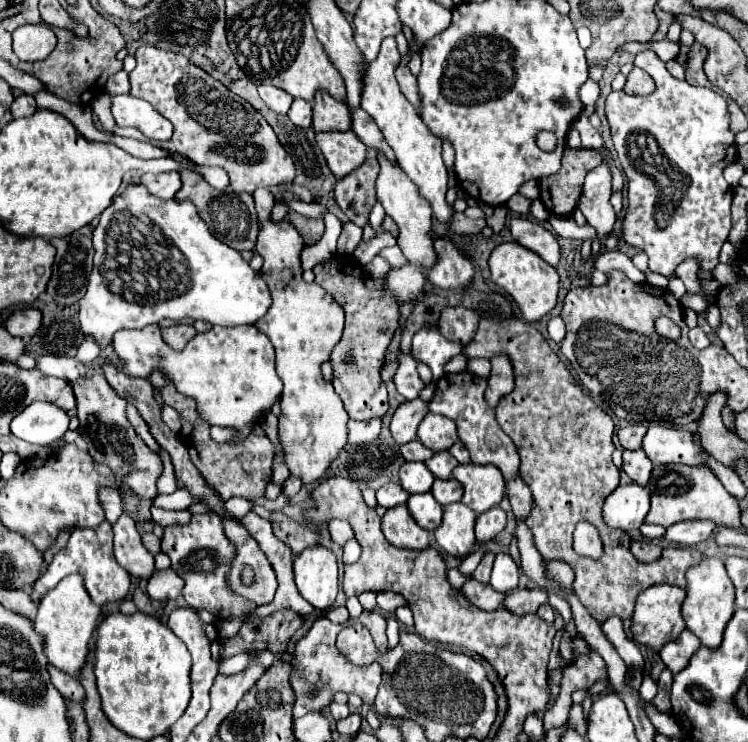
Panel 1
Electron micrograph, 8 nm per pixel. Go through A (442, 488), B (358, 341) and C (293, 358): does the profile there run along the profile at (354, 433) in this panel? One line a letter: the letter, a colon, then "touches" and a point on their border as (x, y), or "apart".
A: apart
B: touches (366, 419)
C: touches (346, 431)

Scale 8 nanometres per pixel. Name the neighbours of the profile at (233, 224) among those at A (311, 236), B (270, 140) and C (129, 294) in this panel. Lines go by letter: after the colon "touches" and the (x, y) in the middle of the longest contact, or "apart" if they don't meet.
A: apart
B: touches (240, 192)
C: touches (206, 224)

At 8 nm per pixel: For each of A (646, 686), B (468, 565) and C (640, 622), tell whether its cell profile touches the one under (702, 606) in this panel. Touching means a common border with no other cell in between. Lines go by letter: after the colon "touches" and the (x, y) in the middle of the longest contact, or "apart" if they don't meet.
A: apart
B: apart
C: touches (680, 609)

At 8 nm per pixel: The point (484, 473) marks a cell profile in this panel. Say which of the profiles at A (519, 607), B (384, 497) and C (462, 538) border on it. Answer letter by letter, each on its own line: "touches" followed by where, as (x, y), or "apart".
A: apart
B: apart
C: touches (468, 507)

